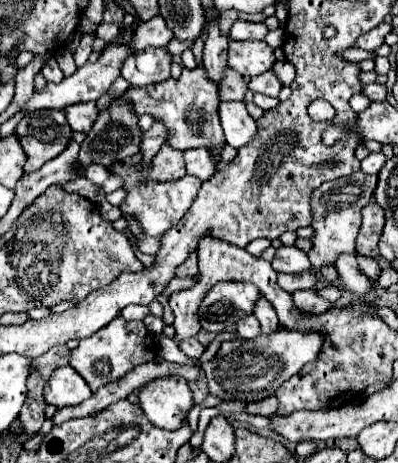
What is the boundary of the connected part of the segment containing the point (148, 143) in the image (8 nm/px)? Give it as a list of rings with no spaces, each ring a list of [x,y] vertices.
[[[153,123],[153,127],[143,133],[143,139],[139,143],[139,155],[141,155],[139,165],[117,163],[117,165],[113,165],[113,171],[109,171],[111,175],[123,179],[123,187],[121,187],[125,191],[125,199],[121,203],[123,217],[135,217],[135,221],[141,225],[141,231],[145,235],[151,235],[151,237],[163,235],[169,229],[173,229],[185,217],[185,213],[189,211],[189,207],[195,201],[197,191],[201,187],[201,181],[197,177],[191,177],[191,175],[185,175],[179,181],[163,181],[163,183],[149,179],[145,175],[145,171],[151,167],[151,159],[155,157],[155,153],[159,151],[159,147],[163,145],[163,141],[167,137],[165,133],[167,131],[163,129],[163,125]]]

